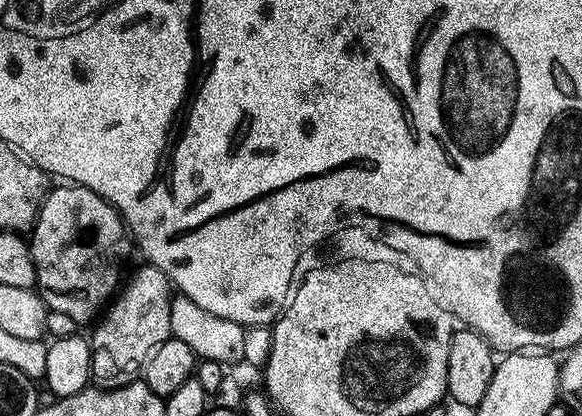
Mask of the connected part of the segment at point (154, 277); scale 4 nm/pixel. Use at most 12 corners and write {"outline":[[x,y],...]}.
{"outline":[[133,271],[89,335],[93,381],[139,381],[172,336],[170,277]]}

